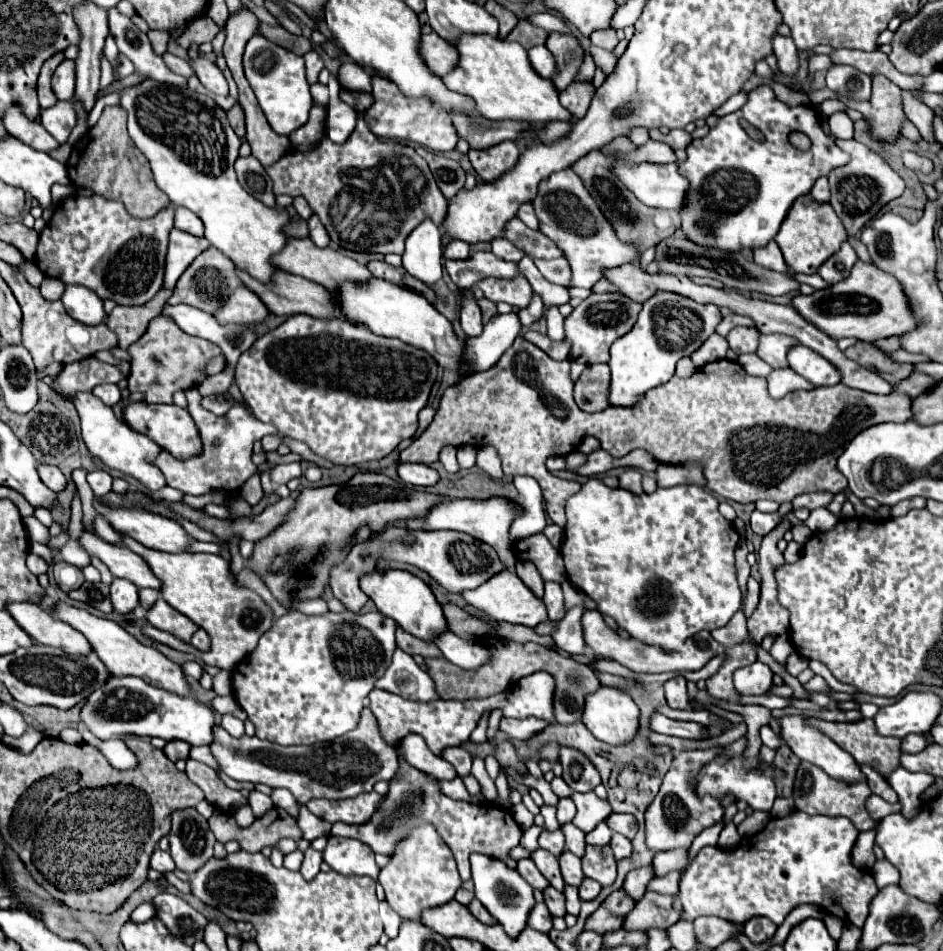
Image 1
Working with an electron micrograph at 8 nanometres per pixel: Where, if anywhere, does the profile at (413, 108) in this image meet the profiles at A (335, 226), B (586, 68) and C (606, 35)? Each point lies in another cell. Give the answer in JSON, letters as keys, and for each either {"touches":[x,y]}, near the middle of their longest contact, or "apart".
{"A":{"touches":[381,137]},"B":"apart","C":"apart"}

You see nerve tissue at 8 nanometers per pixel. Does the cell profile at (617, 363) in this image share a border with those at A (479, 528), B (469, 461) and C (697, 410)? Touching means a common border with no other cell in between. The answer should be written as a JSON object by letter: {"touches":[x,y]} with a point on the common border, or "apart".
{"A":"apart","B":"apart","C":{"touches":[642,398]}}

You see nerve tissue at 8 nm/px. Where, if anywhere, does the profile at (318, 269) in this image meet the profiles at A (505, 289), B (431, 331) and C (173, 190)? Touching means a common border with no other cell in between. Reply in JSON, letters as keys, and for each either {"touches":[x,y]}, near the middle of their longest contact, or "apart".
{"A":"apart","B":{"touches":[354,281]},"C":{"touches":[275,253]}}

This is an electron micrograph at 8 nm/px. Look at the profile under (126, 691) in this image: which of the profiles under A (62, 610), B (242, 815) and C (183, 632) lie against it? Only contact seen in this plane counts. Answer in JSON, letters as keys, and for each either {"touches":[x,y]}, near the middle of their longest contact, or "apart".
{"A":{"touches":[153,686]},"B":"apart","C":"apart"}

